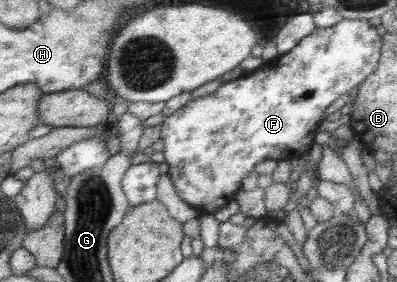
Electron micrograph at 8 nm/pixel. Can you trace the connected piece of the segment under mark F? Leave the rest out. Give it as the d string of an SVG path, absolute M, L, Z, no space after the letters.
M343 18L334 26L328 28L315 28L308 36L301 38L298 44L286 54L278 55L275 58L263 62L261 66L252 72L246 72L235 80L222 83L212 94L190 99L184 106L180 106L170 116L164 117L160 129L160 139L162 140L164 163L168 164L168 177L172 180L172 187L177 191L180 200L186 202L191 208L196 208L200 214L214 214L224 207L229 201L234 200L234 196L241 190L242 179L254 169L256 164L272 159L275 161L285 161L287 159L300 158L303 153L309 152L310 145L314 143L314 134L318 131L318 126L323 120L324 111L332 104L340 94L347 93L350 88L361 83L375 68L380 56L380 35L376 29L368 24L367 20L350 20Z

